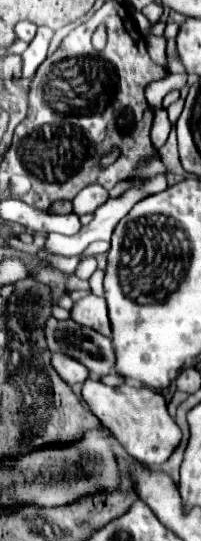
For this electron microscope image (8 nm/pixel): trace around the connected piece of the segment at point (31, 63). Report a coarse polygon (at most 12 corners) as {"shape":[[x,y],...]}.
{"shape":[[38,28],[24,60],[24,78],[32,78],[36,66],[48,56],[52,30]]}

